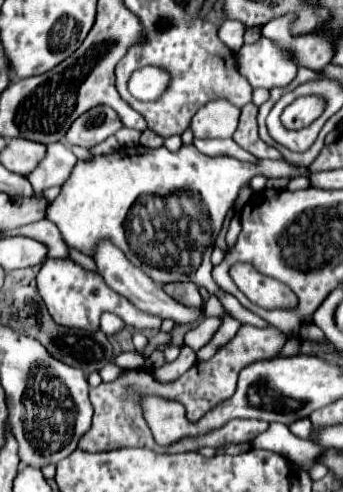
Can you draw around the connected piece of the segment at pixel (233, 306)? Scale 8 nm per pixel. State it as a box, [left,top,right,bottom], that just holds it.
[45,146,309,328]

